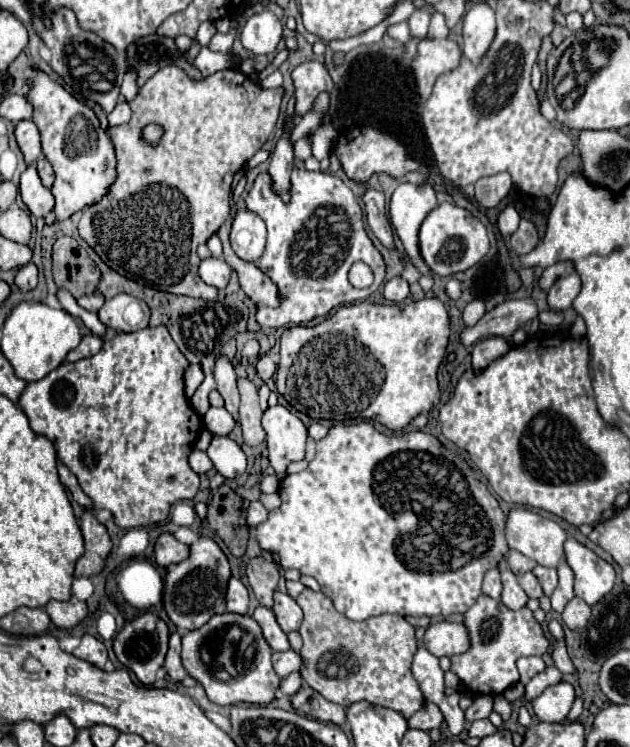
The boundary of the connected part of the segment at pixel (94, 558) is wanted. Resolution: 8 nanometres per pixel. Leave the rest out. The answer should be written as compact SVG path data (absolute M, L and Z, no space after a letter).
M88 509L84 511L84 515L80 519L80 529L82 529L82 535L84 535L86 551L78 559L74 575L76 577L92 577L92 575L102 571L104 561L106 561L106 557L112 549L112 541L110 541L106 527Z

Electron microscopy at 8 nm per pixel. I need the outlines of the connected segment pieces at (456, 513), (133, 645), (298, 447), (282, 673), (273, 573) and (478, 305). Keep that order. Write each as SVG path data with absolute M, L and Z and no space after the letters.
M368 421L358 425L334 425L328 429L328 435L318 441L318 453L308 463L308 467L302 473L286 475L280 481L278 495L282 499L282 505L268 513L268 521L256 527L256 539L260 547L268 553L278 555L278 563L282 569L298 569L304 575L314 577L320 583L322 593L332 599L334 607L344 613L352 621L366 621L368 617L384 615L384 613L398 613L398 615L414 615L414 617L434 617L434 615L462 615L468 611L476 597L480 597L480 585L482 577L488 569L496 567L502 557L508 551L506 539L504 539L504 523L506 515L500 509L500 503L496 497L488 491L488 487L478 479L476 471L464 461L462 455L456 455L448 451L434 435L428 435L424 431L412 431L402 435L384 435Z
M144 613L134 621L128 621L114 639L114 655L116 659L132 671L142 685L152 685L156 679L156 671L164 665L164 657L168 653L168 625L156 613Z
M276 405L264 413L262 427L266 431L266 449L270 465L282 479L286 475L284 471L288 463L304 459L304 445L308 437L306 425L286 407Z
M284 651L284 653L274 653L272 655L272 663L274 663L274 671L278 677L286 677L294 671L300 671L300 655L296 651Z
M266 557L250 559L250 563L246 565L246 577L260 605L272 607L272 595L276 591L278 577L280 577L276 563Z
M474 299L474 301L468 303L466 309L464 309L464 323L466 323L466 325L474 325L484 313L486 313L484 301L482 301L482 299Z

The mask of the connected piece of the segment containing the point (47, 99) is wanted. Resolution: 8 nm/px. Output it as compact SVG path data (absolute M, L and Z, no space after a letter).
M36 71L30 79L30 89L26 93L28 103L34 107L32 121L40 131L42 151L50 161L56 181L52 185L52 195L56 199L54 215L56 221L68 219L72 213L100 201L108 191L108 185L116 179L116 155L112 143L90 107L74 99L60 83L52 81L44 71Z

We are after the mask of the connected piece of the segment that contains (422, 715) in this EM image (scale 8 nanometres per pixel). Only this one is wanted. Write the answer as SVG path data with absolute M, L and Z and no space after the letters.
M424 703L420 707L420 711L416 711L410 719L408 719L410 727L414 729L424 729L424 731L430 731L430 729L438 729L442 723L444 723L444 715L440 713L440 709L432 703Z

